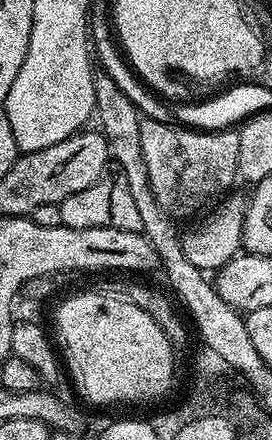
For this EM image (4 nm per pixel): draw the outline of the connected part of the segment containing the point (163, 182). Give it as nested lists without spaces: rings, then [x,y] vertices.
[[[145,116],[141,119],[139,133],[151,192],[174,220],[191,217],[204,202],[211,201],[216,194],[224,195],[224,190],[238,181],[239,136],[236,129],[206,132],[162,122],[157,116]]]

